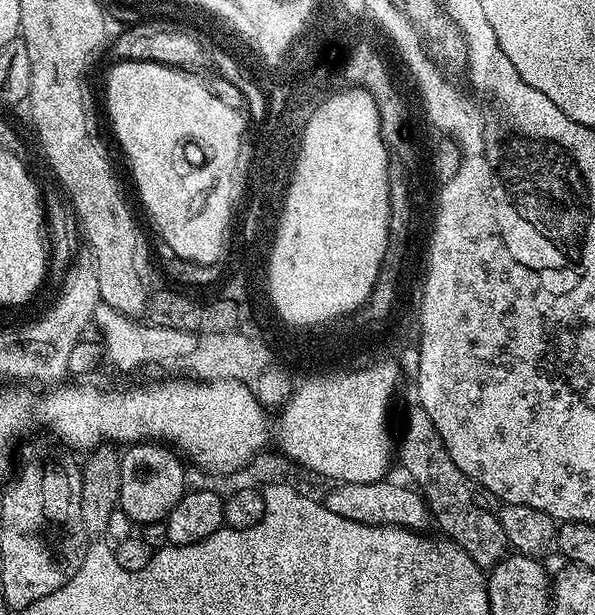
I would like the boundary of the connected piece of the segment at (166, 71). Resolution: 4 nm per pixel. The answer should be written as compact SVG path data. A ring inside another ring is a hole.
M122 61L113 63L112 69L108 72L108 116L112 119L112 128L116 131L116 140L120 143L120 148L124 151L124 156L128 159L128 164L132 167L134 187L144 192L146 204L143 211L148 213L152 224L157 228L159 239L166 242L176 251L181 251L185 255L192 255L199 260L213 260L215 254L219 252L223 243L224 223L226 222L227 207L230 206L230 173L232 173L232 159L237 152L242 149L240 139L244 136L244 124L246 128L246 116L243 111L226 106L221 99L214 97L207 89L205 81L196 77L191 71L181 71L177 67L168 67L165 64L156 64L154 61Z

